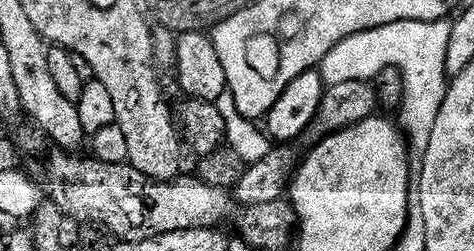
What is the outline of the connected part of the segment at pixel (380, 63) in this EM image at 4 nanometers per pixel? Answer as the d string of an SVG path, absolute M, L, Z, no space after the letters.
M449 19L436 22L401 20L388 26L352 34L344 38L340 46L336 46L322 59L320 65L322 83L329 86L361 80L374 82L385 68L402 69L406 82L406 98L400 109L401 115L403 114L400 124L412 137L413 151L421 154L428 146L432 126L436 126L436 114L440 114L440 106L446 97L448 87L446 63L451 31L452 24Z

